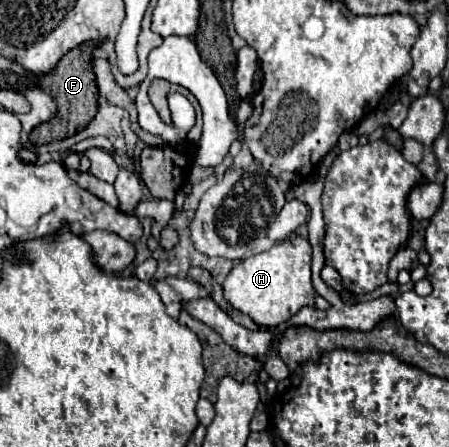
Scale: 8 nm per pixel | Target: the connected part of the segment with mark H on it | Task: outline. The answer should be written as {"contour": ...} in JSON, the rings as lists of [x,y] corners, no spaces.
{"contour":[[[293,233],[271,249],[243,259],[225,277],[223,293],[233,309],[249,315],[261,327],[277,327],[297,315],[303,307],[313,307],[317,293],[311,285],[309,241]]]}

